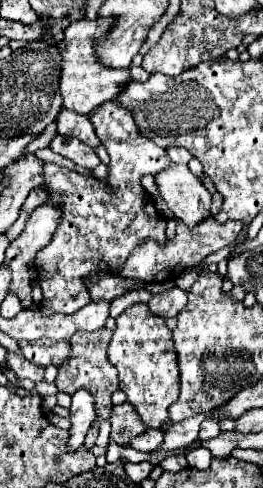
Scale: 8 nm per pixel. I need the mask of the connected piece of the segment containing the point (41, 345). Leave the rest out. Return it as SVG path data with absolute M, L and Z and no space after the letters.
M34 341L34 343L18 343L22 355L42 367L54 365L60 367L70 357L70 343L68 341Z

